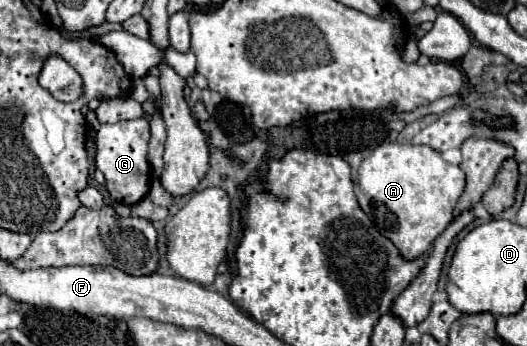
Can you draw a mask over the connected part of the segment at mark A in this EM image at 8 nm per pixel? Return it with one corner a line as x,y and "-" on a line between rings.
383,143
379,145
359,167
357,175
357,199
363,213
375,223
377,231
391,239
407,261
419,259
431,251
433,241
453,221
453,211
465,189
465,173
459,165
447,163
435,149
427,145
405,145
405,143

